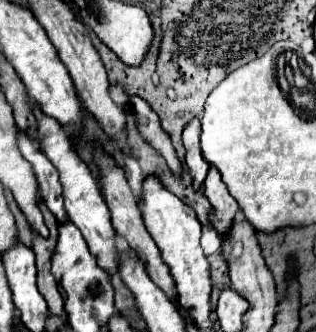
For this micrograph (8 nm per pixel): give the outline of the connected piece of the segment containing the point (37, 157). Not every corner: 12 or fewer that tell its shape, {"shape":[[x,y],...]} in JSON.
{"shape":[[18,133],[24,159],[34,167],[42,199],[58,223],[66,223],[56,167]]}

